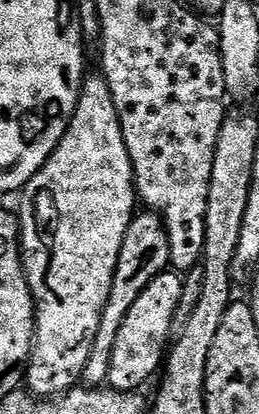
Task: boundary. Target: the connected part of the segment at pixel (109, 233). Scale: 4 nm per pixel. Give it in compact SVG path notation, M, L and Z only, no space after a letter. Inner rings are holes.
M87 75L82 81L82 90L78 93L78 105L74 115L70 117L70 125L64 138L56 146L56 150L46 159L46 164L33 176L20 193L22 212L20 211L20 251L22 253L22 267L26 274L26 281L30 283L30 293L34 296L34 351L30 363L24 373L25 383L29 391L39 398L58 398L70 391L83 379L90 351L96 338L96 330L100 330L102 311L108 302L108 294L112 290L112 278L116 274L116 262L120 258L120 246L124 246L124 234L128 230L130 221L136 215L136 189L134 187L134 164L130 161L128 146L122 137L122 127L116 106L112 102L110 87L105 75Z

